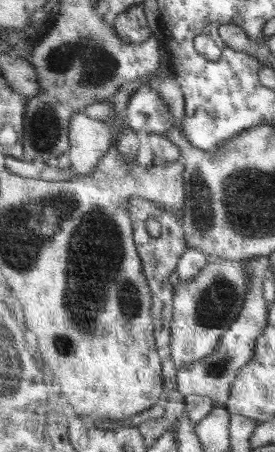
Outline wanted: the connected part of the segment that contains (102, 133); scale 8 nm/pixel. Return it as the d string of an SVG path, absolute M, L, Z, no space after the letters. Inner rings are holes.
M82 111L71 116L68 130L70 147L67 154L71 160L71 167L76 170L78 175L87 176L94 171L101 157L109 150L112 137L112 128L109 123L97 120L97 118L89 118Z

